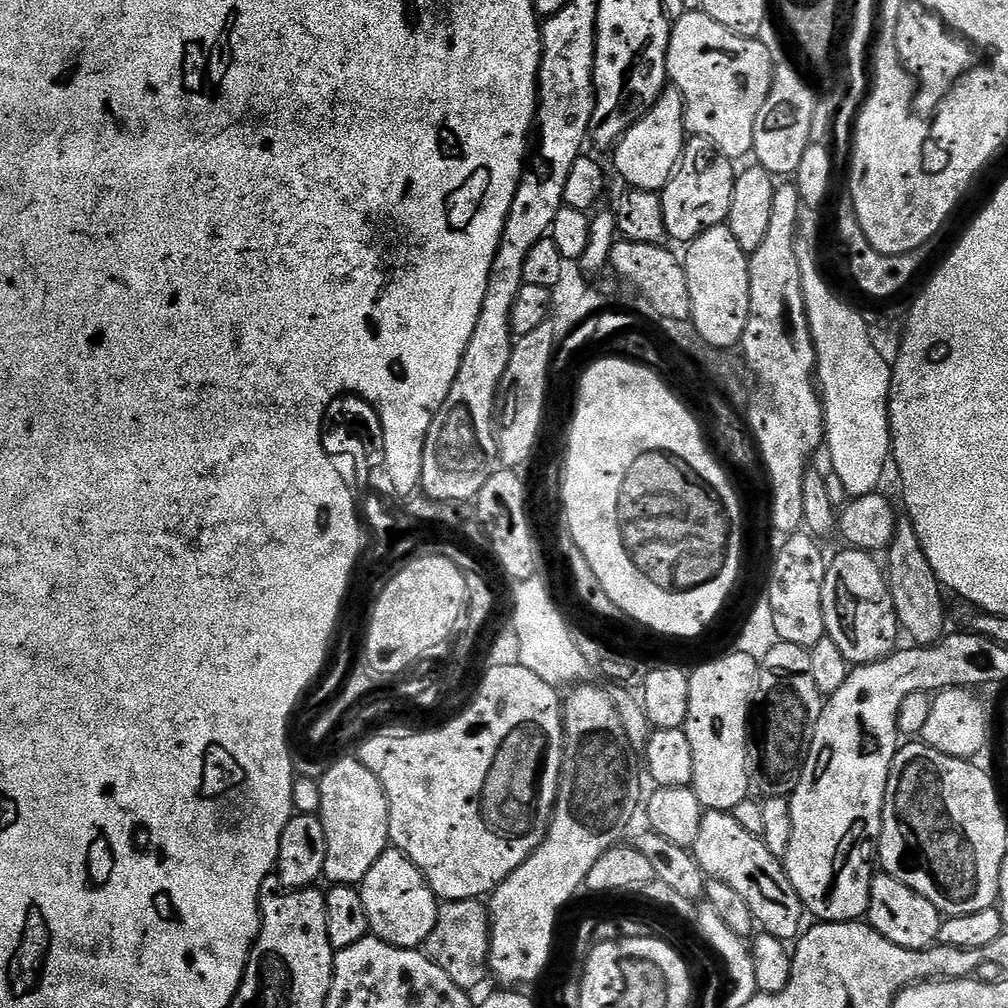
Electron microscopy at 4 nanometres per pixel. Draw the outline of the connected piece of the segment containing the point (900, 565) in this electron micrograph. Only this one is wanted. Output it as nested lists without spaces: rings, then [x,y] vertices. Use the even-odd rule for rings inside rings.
[[[906,516],[895,521],[892,533],[892,540],[888,545],[884,558],[885,577],[888,582],[888,589],[891,594],[891,601],[894,602],[897,625],[913,639],[917,647],[933,646],[945,635],[946,610],[944,608],[943,587],[934,574],[918,542],[917,532],[913,524]]]

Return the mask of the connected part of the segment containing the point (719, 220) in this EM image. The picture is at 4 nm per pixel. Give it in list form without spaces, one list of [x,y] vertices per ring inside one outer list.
[[[688,136],[684,142],[684,153],[675,174],[659,193],[662,202],[662,218],[666,222],[667,239],[690,242],[706,230],[725,223],[730,210],[730,198],[734,194],[737,173],[732,172],[733,161],[715,148],[710,138]]]

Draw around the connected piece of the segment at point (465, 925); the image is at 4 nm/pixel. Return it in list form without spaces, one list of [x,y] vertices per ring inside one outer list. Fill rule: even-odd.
[[[483,899],[450,900],[441,903],[436,910],[434,930],[430,930],[422,945],[424,955],[442,966],[454,986],[473,990],[484,979],[489,979],[488,951],[490,950],[490,922],[488,909]]]

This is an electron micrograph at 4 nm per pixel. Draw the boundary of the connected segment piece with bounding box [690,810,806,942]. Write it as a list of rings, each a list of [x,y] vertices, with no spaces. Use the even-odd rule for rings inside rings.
[[[705,811],[700,833],[690,851],[707,879],[734,888],[763,931],[785,942],[795,941],[801,935],[800,918],[806,914],[804,903],[798,898],[783,863],[766,850],[760,837],[742,830],[732,812]]]

